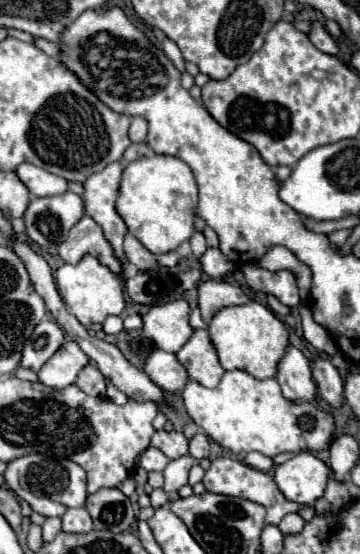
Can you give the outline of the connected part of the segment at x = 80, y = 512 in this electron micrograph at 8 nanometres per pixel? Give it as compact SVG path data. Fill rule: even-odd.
M84 507L80 509L68 509L62 515L62 531L66 533L90 533L92 527L92 517Z

